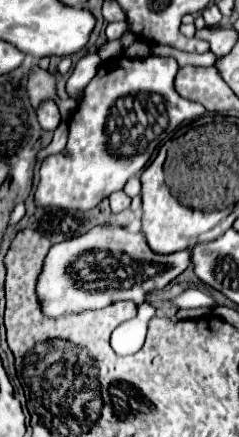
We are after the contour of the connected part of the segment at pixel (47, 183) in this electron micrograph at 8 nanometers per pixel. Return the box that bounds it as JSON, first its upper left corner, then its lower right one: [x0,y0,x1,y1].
[34,57,206,211]

